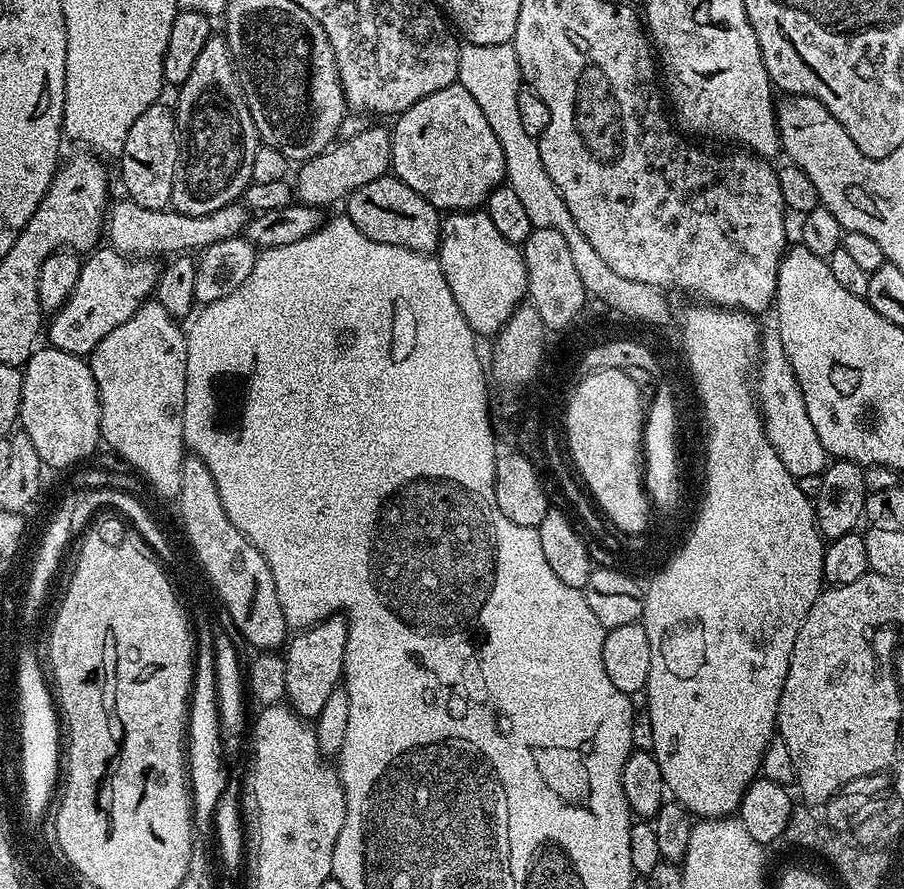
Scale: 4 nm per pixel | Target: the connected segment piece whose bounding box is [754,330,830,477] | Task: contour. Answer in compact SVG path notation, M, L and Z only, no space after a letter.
M775 330L763 333L762 363L754 372L754 391L764 417L764 432L770 438L770 446L774 446L778 458L782 458L785 470L794 477L823 473L830 457L822 442L818 442L818 434L810 423L810 414L806 414L806 402L802 398L798 378L790 366L780 333Z

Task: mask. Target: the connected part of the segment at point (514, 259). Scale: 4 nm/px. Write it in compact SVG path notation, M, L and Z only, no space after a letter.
M487 211L448 212L440 225L438 259L446 286L450 286L462 318L466 318L477 337L495 337L514 310L525 303L528 275L523 251L498 234Z

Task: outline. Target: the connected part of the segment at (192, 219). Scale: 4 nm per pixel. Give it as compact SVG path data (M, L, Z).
M121 198L113 203L110 215L106 220L106 240L112 248L126 257L159 258L163 252L167 254L188 254L195 250L209 248L214 242L222 242L226 238L234 238L243 233L250 219L247 204L237 202L222 206L222 210L214 210L214 214L205 216L187 216L175 210L150 210L146 206L138 206L133 200Z

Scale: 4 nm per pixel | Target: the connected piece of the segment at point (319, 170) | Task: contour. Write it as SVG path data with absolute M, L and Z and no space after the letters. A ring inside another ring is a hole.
M370 126L354 138L346 138L333 143L321 156L303 161L299 165L300 173L294 179L294 196L301 204L325 206L347 201L348 195L374 178L389 175L392 167L392 133L387 127Z

